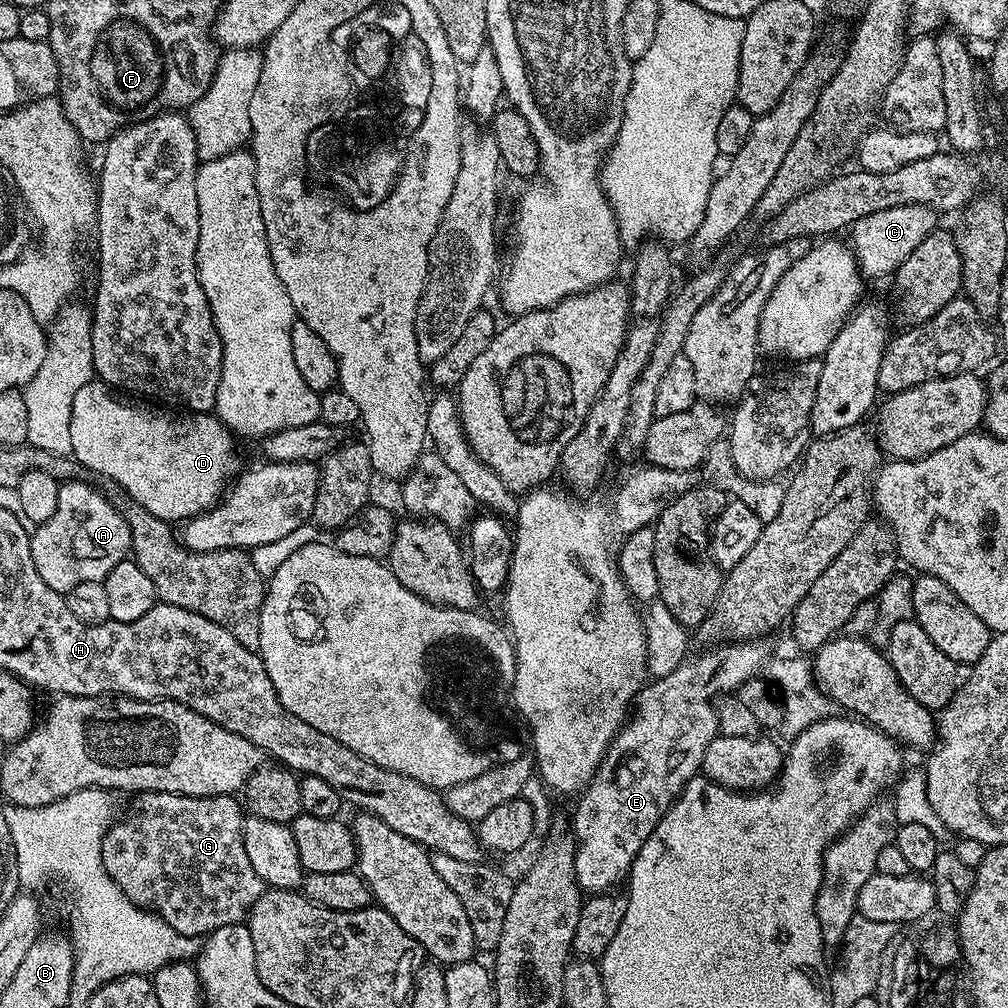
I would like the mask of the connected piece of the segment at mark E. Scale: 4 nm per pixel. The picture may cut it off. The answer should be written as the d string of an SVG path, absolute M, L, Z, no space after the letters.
M760 640L724 642L719 646L709 647L705 652L708 652L705 656L693 655L687 662L680 664L674 674L666 674L645 683L634 698L634 715L616 733L594 778L579 793L575 801L576 813L570 816L570 827L576 835L574 874L581 893L607 893L615 889L612 887L620 879L621 883L631 873L634 858L638 850L642 850L646 838L650 838L686 782L690 782L701 771L706 746L710 746L720 730L714 701L725 694L735 693L746 681L753 679L759 673L756 671L765 667L770 656L767 646Z

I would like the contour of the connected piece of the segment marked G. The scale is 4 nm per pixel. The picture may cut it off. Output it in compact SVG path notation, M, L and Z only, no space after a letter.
M142 792L131 797L132 805L128 808L128 813L124 817L117 819L108 827L108 833L102 838L100 843L100 854L102 856L102 866L106 874L122 890L130 902L137 904L139 908L146 908L149 912L155 912L170 925L178 934L187 936L207 937L209 932L218 930L222 926L241 923L247 917L249 910L258 902L258 898L264 891L266 885L258 874L254 874L254 866L250 866L250 858L246 858L246 846L242 842L242 804L235 795L230 796L179 796L169 792Z

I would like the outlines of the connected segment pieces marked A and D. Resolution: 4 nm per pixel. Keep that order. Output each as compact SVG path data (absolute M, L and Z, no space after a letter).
M83 479L66 480L61 483L58 490L58 506L51 518L46 522L35 525L32 537L32 561L38 570L42 582L50 586L50 590L67 594L79 586L82 582L103 582L106 574L118 566L129 555L132 546L132 535L128 520L124 517L123 511L116 508L96 488L83 484Z
M99 378L92 379L86 386L82 386L82 390L78 390L78 394L74 394L70 414L70 442L72 456L81 469L88 471L89 468L113 480L125 492L123 495L127 499L140 504L160 520L183 522L216 505L238 472L236 448L232 445L234 436L228 425L207 412L177 414L144 402L123 404L116 400L116 396L113 388Z

